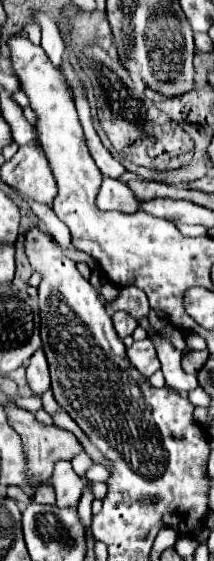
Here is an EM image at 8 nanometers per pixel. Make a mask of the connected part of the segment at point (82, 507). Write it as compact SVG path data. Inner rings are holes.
M88 482L88 486L84 488L84 494L82 494L80 502L78 502L78 514L80 514L82 524L84 524L86 530L90 528L90 522L92 522L92 512L90 512L92 500L94 500L94 494L92 494L92 490L90 490L90 482Z

